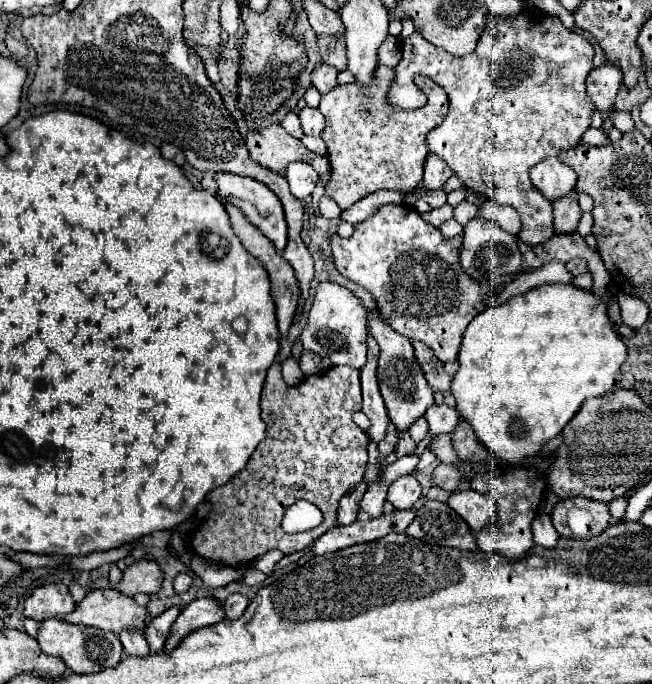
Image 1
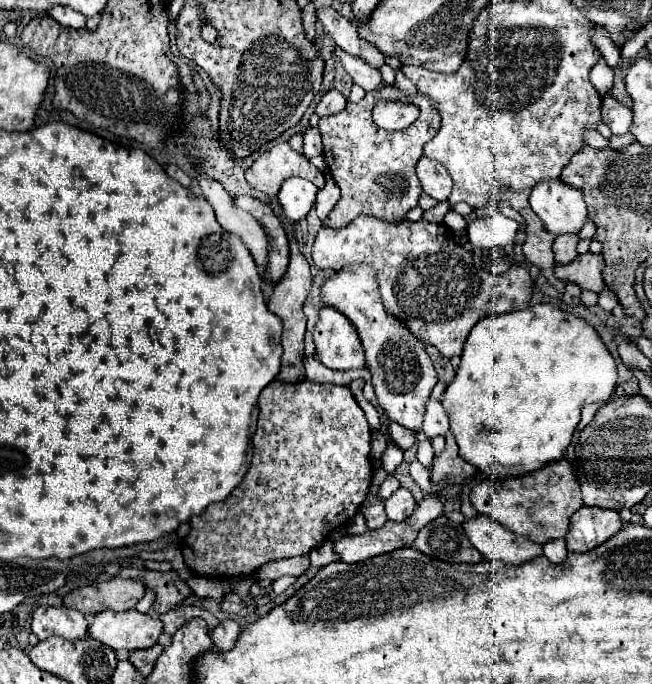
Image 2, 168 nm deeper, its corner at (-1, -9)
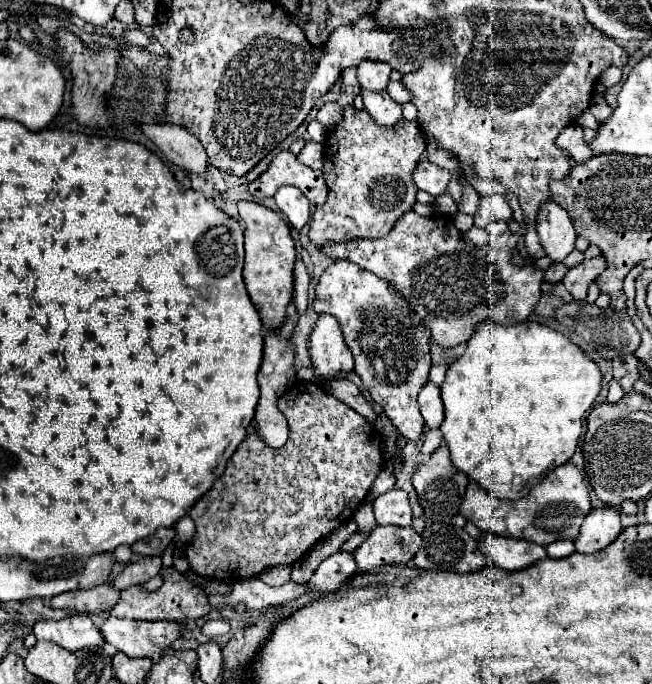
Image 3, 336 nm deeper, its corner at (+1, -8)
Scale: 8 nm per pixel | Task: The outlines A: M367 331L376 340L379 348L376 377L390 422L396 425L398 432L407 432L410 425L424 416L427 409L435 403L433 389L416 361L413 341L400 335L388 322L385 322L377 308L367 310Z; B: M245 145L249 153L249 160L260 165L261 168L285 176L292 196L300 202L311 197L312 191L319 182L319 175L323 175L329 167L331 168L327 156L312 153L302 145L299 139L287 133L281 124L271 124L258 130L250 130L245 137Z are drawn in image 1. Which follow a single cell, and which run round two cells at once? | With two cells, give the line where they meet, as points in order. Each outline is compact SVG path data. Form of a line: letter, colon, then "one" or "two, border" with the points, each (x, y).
A: one
B: two, border (319, 174), (307, 162), (293, 160), (285, 168), (285, 175)

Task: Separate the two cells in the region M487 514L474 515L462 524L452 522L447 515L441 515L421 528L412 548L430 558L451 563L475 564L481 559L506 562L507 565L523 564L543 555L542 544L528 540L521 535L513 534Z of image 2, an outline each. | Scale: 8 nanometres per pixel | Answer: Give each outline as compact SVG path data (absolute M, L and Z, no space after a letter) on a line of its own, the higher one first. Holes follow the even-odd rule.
M480 513L462 523L467 539L484 559L518 566L543 555L542 544L513 534L501 525L487 514Z
M441 515L421 528L412 548L430 558L451 563L475 564L483 555L467 539L462 524Z

